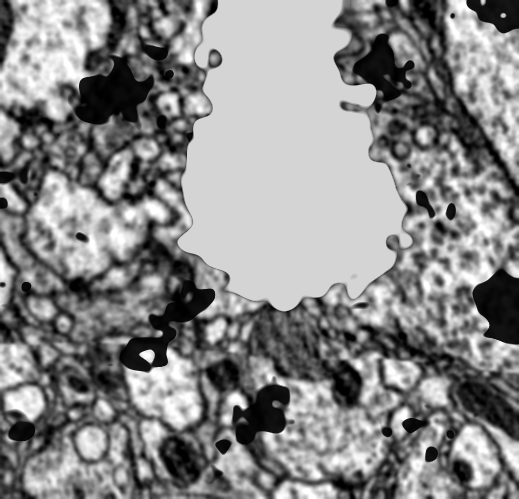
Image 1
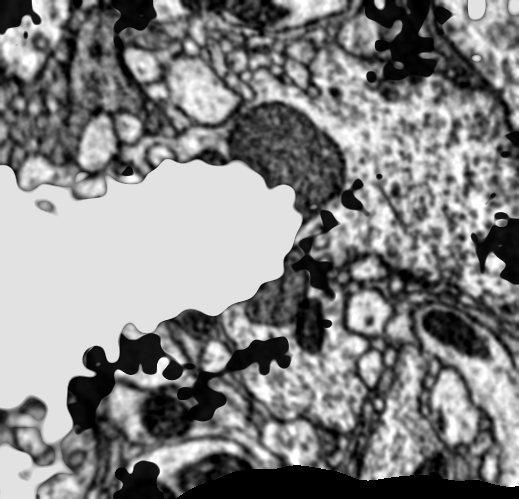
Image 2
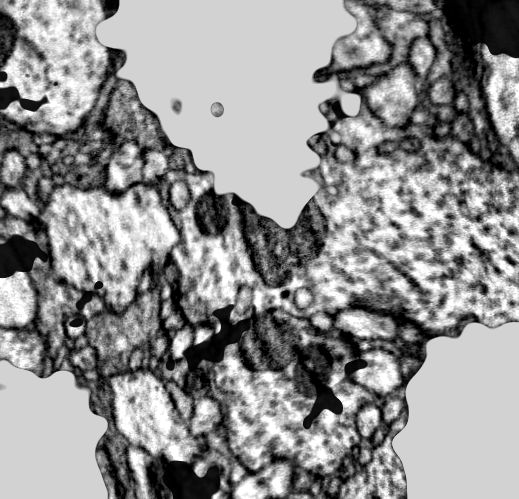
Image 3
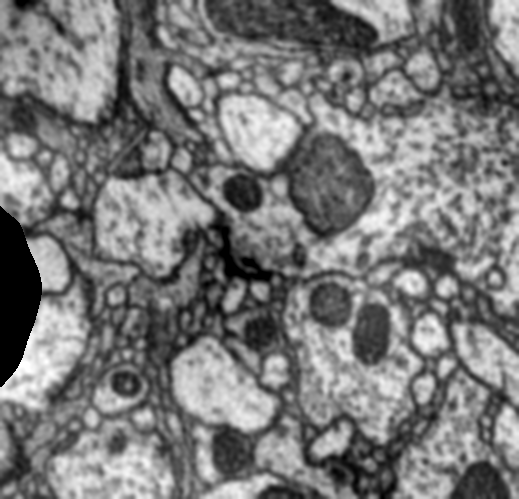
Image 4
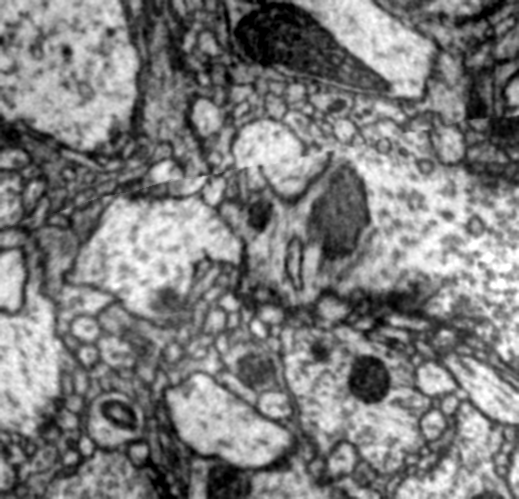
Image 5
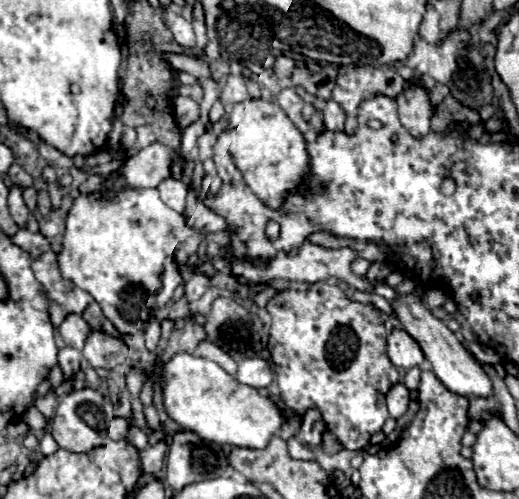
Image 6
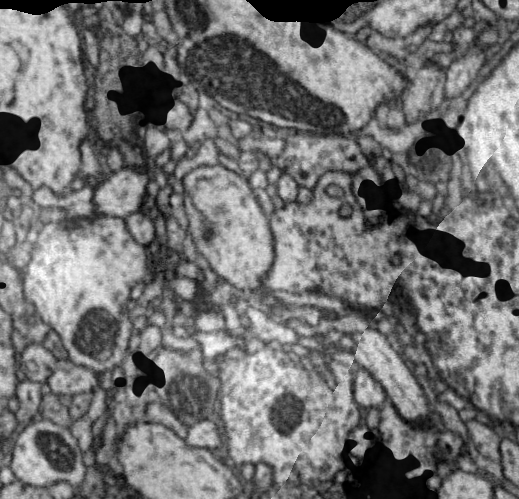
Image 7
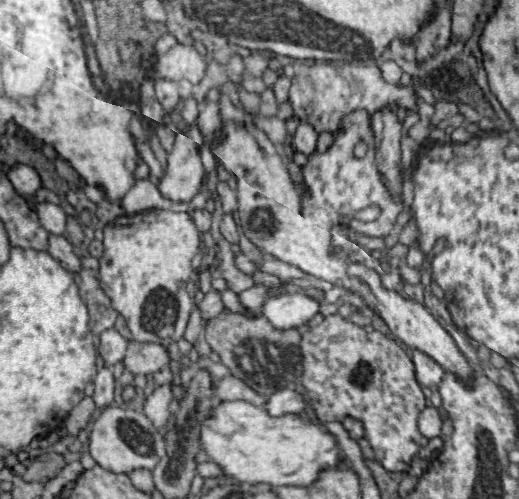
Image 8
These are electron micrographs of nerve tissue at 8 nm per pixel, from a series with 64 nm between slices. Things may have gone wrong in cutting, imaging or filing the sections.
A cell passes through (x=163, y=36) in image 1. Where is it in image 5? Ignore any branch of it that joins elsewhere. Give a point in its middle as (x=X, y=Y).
(x=207, y=41)

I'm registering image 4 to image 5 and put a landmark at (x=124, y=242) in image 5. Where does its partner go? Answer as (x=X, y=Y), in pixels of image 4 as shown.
(x=129, y=219)

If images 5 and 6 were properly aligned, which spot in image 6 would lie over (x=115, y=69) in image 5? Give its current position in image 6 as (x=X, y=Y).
(x=96, y=55)

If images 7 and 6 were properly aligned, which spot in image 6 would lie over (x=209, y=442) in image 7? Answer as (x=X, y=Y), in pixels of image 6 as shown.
(x=264, y=380)

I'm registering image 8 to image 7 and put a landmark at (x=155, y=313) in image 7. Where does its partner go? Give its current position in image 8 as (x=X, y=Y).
(x=210, y=288)

